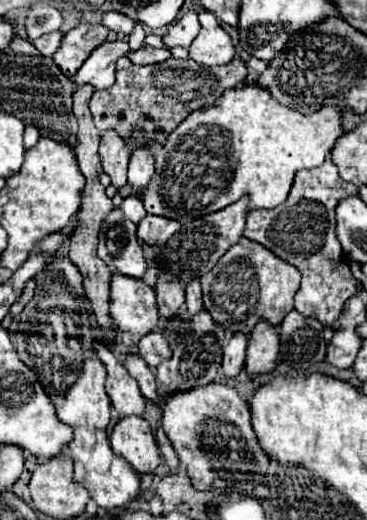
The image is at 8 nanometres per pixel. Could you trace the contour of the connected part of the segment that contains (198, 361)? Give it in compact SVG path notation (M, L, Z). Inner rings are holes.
M183 306L177 316L165 322L163 338L169 342L173 354L171 358L163 360L157 368L153 368L159 382L157 386L161 398L165 394L171 394L173 390L191 390L191 388L207 386L215 380L215 374L221 368L221 354L223 354L221 344L225 340L225 330L217 326L217 322L211 318L211 314L205 308L199 310L197 314L189 314L187 308Z

